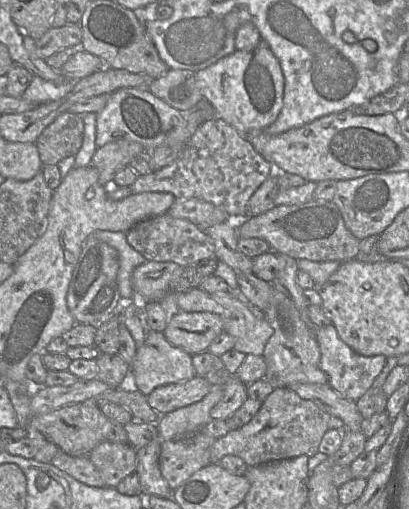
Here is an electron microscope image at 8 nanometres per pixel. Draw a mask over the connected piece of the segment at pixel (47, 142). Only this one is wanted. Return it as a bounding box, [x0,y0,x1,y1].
[36,113,84,165]

